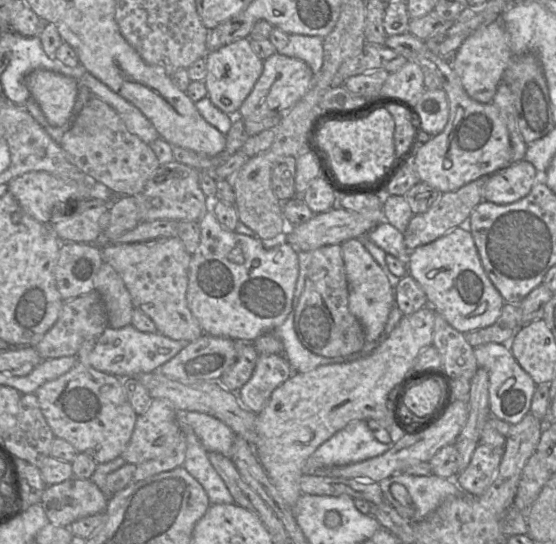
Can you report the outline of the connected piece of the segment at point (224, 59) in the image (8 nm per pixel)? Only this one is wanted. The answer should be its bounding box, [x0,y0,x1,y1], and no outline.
[204,38,263,116]

